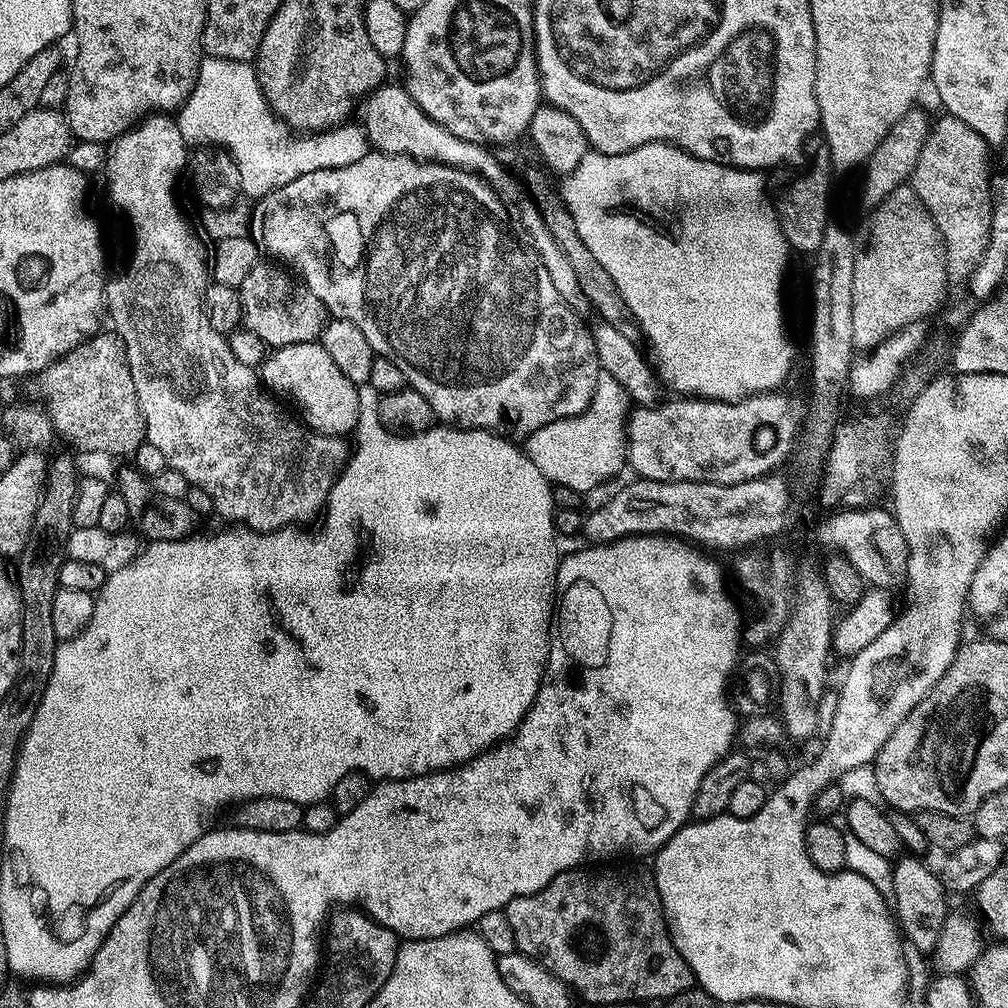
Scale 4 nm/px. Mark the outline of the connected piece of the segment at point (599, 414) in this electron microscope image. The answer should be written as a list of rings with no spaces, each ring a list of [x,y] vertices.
[[[601,369],[595,382],[595,390],[588,408],[574,416],[563,416],[561,420],[550,422],[526,437],[526,451],[529,458],[542,470],[544,477],[553,485],[561,484],[584,494],[616,475],[627,463],[627,422],[632,403],[626,390],[608,371]]]

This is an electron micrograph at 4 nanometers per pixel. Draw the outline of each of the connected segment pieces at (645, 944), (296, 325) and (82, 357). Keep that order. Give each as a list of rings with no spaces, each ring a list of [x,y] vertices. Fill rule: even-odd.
[[[616,866],[605,867],[608,868],[605,872],[588,872],[592,870],[585,870],[583,867],[572,868],[568,872],[555,876],[542,890],[538,890],[529,896],[519,896],[509,902],[507,908],[503,911],[506,918],[509,919],[510,926],[513,927],[516,951],[522,952],[529,956],[531,960],[539,962],[543,968],[550,970],[550,974],[562,978],[562,982],[566,982],[573,993],[579,999],[581,996],[588,1004],[628,1004],[631,1000],[667,1002],[672,996],[682,994],[683,991],[693,987],[694,977],[690,966],[682,958],[682,954],[678,954],[678,950],[672,941],[672,935],[668,932],[668,924],[664,921],[664,911],[662,910],[660,895],[656,889],[655,879],[649,873],[647,876],[646,873],[639,872],[636,868],[612,867]]]
[[[257,262],[254,270],[246,274],[246,282],[242,282],[238,289],[243,327],[258,334],[258,338],[262,338],[272,350],[291,344],[319,341],[326,323],[326,309],[320,299],[295,275],[287,276],[283,267],[264,263]]]
[[[101,330],[91,340],[83,340],[77,348],[39,373],[38,380],[40,396],[44,399],[43,411],[48,413],[52,431],[59,439],[61,436],[66,443],[84,452],[105,452],[108,456],[128,457],[136,453],[140,444],[145,443],[144,419],[138,406],[138,394],[134,390],[134,374],[130,374],[126,346],[115,331]]]

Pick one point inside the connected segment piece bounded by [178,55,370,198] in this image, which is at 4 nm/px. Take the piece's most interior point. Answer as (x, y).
(227, 108)

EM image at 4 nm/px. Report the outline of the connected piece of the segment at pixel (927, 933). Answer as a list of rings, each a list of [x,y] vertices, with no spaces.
[[[904,854],[895,861],[893,867],[894,900],[892,904],[894,905],[894,919],[903,939],[907,943],[913,944],[922,953],[932,954],[936,951],[936,943],[942,934],[942,926],[946,922],[950,911],[950,905],[948,905],[947,900],[949,897],[946,895],[946,889],[941,877],[935,871],[932,873],[920,860],[923,859],[917,858],[912,854]]]

